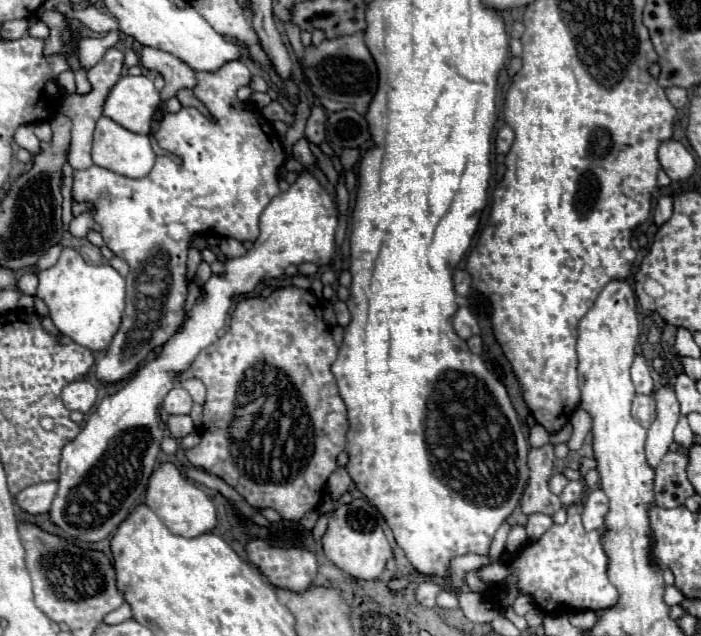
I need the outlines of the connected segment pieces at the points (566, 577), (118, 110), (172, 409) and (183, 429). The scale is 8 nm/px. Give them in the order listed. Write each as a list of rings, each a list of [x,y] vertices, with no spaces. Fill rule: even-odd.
[[[569,506],[565,524],[553,524],[537,542],[529,542],[507,564],[511,576],[503,582],[503,592],[501,588],[497,590],[495,602],[499,606],[511,606],[517,592],[533,596],[545,614],[551,614],[565,604],[577,610],[601,610],[613,606],[619,600],[619,592],[607,576],[609,560],[601,544],[601,530],[585,532],[579,518],[579,508],[583,506]]]
[[[125,74],[109,92],[107,102],[103,106],[103,116],[115,120],[131,132],[149,134],[149,122],[159,102],[161,98],[153,86],[153,80],[143,74]]]
[[[181,386],[171,388],[171,392],[163,400],[163,408],[165,408],[167,414],[189,414],[191,412],[191,406],[193,406],[191,396]]]
[[[169,416],[167,428],[173,438],[183,438],[195,430],[195,424],[189,416]]]

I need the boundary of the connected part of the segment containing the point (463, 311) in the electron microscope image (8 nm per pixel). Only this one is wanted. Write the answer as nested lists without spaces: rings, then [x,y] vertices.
[[[461,306],[461,308],[455,312],[455,316],[453,316],[453,328],[455,328],[455,332],[457,332],[463,340],[467,340],[469,336],[479,334],[479,324],[477,324],[475,316],[471,314],[471,310],[465,308],[465,306]]]

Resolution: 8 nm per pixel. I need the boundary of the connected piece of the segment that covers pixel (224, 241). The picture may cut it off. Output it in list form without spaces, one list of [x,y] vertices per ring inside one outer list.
[[[221,238],[221,244],[219,244],[221,252],[227,256],[227,258],[237,258],[237,256],[243,256],[247,250],[245,246],[239,242],[239,240],[233,240],[233,238]]]

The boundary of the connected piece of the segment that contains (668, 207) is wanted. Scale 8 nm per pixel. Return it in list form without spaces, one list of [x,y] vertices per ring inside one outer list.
[[[661,196],[657,200],[657,206],[655,206],[655,214],[653,214],[653,220],[657,226],[661,226],[663,222],[667,222],[671,218],[671,212],[673,212],[673,198],[671,196]]]

